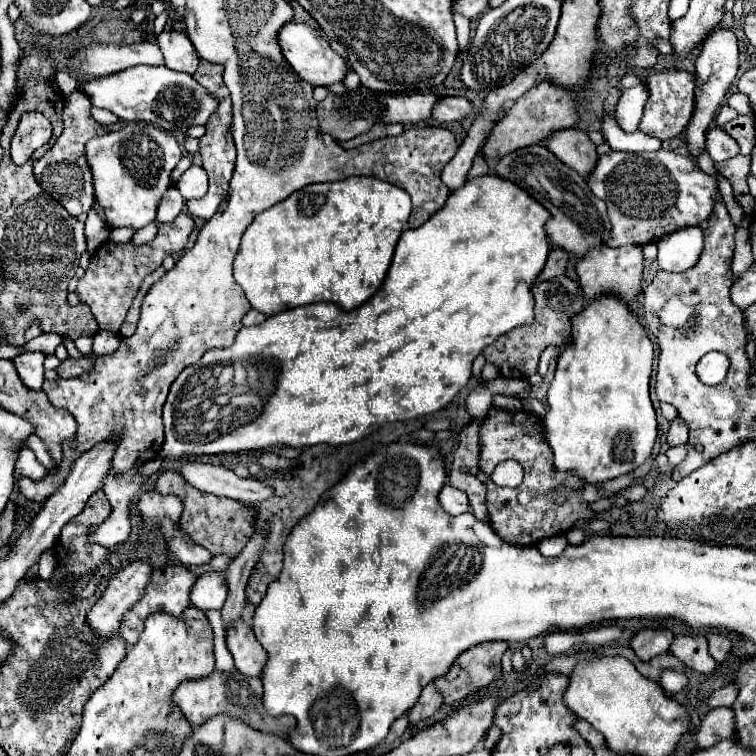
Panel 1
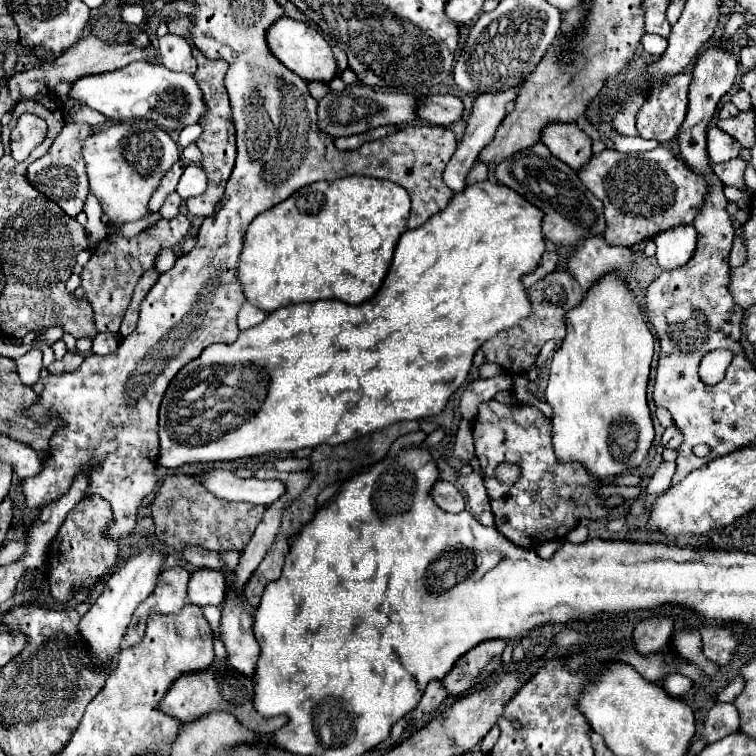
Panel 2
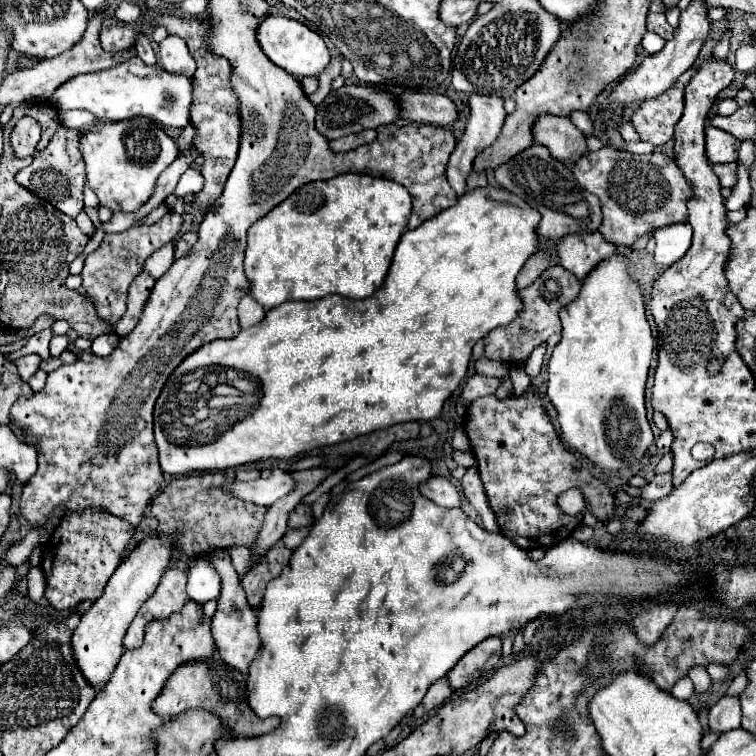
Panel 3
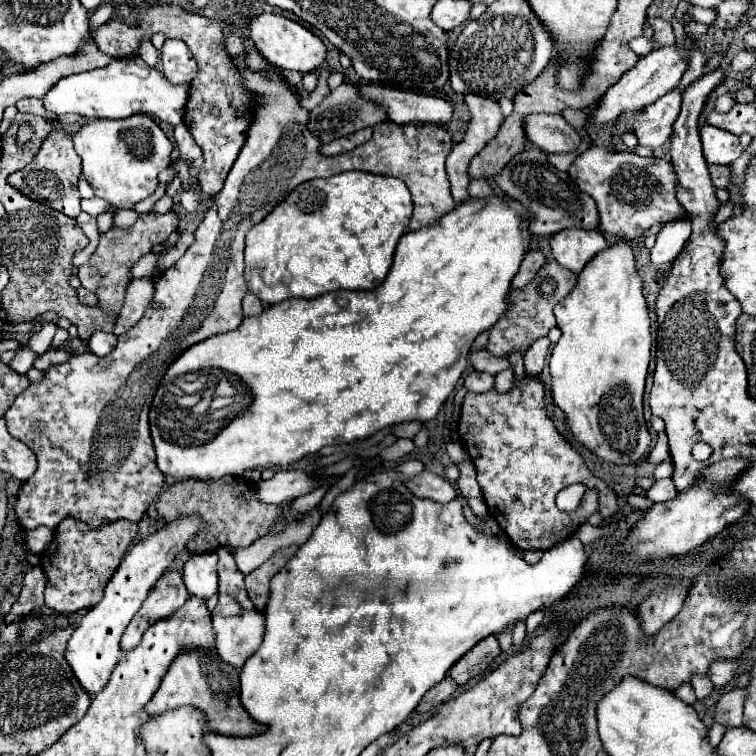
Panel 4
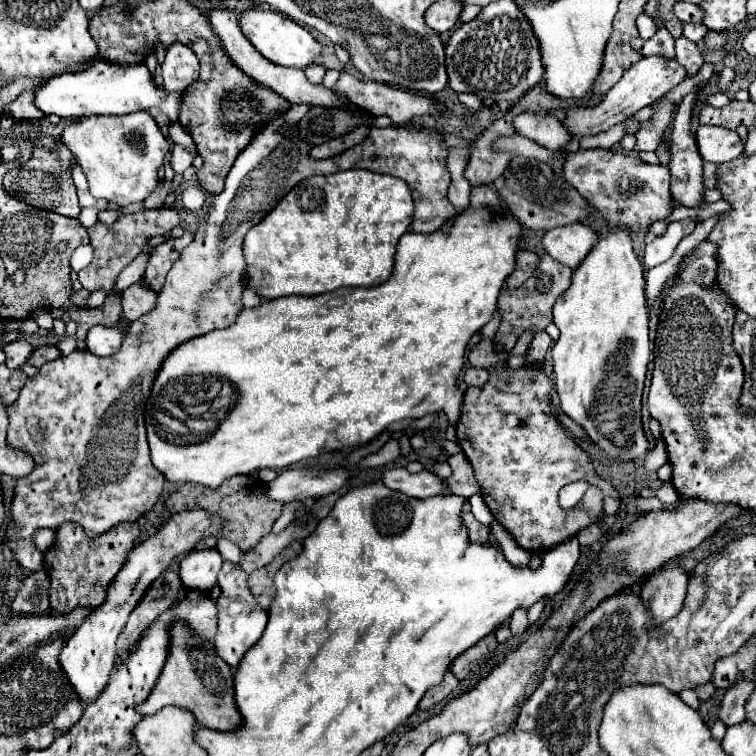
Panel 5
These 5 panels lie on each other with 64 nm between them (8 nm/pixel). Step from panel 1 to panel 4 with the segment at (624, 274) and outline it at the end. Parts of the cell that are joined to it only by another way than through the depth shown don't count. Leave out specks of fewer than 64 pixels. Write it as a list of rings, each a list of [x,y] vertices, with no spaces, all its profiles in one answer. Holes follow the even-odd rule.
[[[568,228],[560,230],[550,238],[552,256],[558,264],[578,274],[588,260],[596,256],[596,252],[608,246],[606,238],[596,230],[584,228]]]

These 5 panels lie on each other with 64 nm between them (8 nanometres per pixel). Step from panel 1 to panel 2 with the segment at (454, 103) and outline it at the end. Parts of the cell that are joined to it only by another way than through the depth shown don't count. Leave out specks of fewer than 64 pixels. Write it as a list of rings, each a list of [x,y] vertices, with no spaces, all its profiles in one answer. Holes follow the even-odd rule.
[[[422,96],[420,108],[416,108],[416,116],[430,124],[448,126],[462,116],[462,100],[456,96]]]

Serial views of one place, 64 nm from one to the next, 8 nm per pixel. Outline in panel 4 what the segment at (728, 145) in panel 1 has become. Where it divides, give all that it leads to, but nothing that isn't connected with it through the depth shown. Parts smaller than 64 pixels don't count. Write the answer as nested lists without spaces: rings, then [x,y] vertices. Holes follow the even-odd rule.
[[[702,126],[700,128],[700,140],[702,140],[702,152],[708,164],[732,164],[740,154],[742,146],[736,134],[730,134],[728,130],[720,130],[716,126]]]

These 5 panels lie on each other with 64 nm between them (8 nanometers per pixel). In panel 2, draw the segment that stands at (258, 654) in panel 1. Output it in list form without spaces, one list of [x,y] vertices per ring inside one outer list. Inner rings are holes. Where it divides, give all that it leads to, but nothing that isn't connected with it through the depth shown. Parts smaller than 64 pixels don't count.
[[[226,594],[226,600],[222,604],[222,620],[220,620],[220,640],[224,642],[224,648],[228,652],[228,664],[232,668],[236,668],[238,672],[242,672],[244,676],[252,676],[254,674],[254,668],[256,668],[256,660],[260,656],[260,646],[254,638],[254,632],[252,632],[252,624],[254,624],[254,618],[248,614],[248,610],[244,608],[242,600],[228,600],[228,594]]]

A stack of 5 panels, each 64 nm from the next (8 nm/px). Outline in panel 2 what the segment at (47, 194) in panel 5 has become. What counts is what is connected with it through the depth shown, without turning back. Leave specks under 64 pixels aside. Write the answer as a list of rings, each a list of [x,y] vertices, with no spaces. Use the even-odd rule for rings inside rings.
[[[66,122],[62,132],[54,138],[50,150],[38,158],[36,162],[32,162],[26,168],[26,176],[28,182],[42,192],[44,196],[48,196],[52,202],[56,202],[68,216],[76,216],[82,212],[84,208],[84,200],[90,192],[88,188],[88,176],[86,176],[86,166],[84,166],[84,158],[82,158],[82,144],[84,140],[92,134],[92,128],[88,124],[72,124]]]

